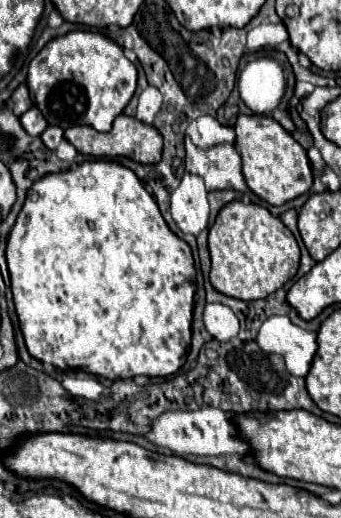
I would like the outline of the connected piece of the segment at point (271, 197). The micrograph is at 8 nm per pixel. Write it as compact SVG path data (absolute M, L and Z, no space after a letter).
M238 115L234 129L236 129L236 149L242 155L242 173L246 185L258 199L270 205L284 205L286 201L292 201L310 189L312 167L308 165L306 151L272 117Z

